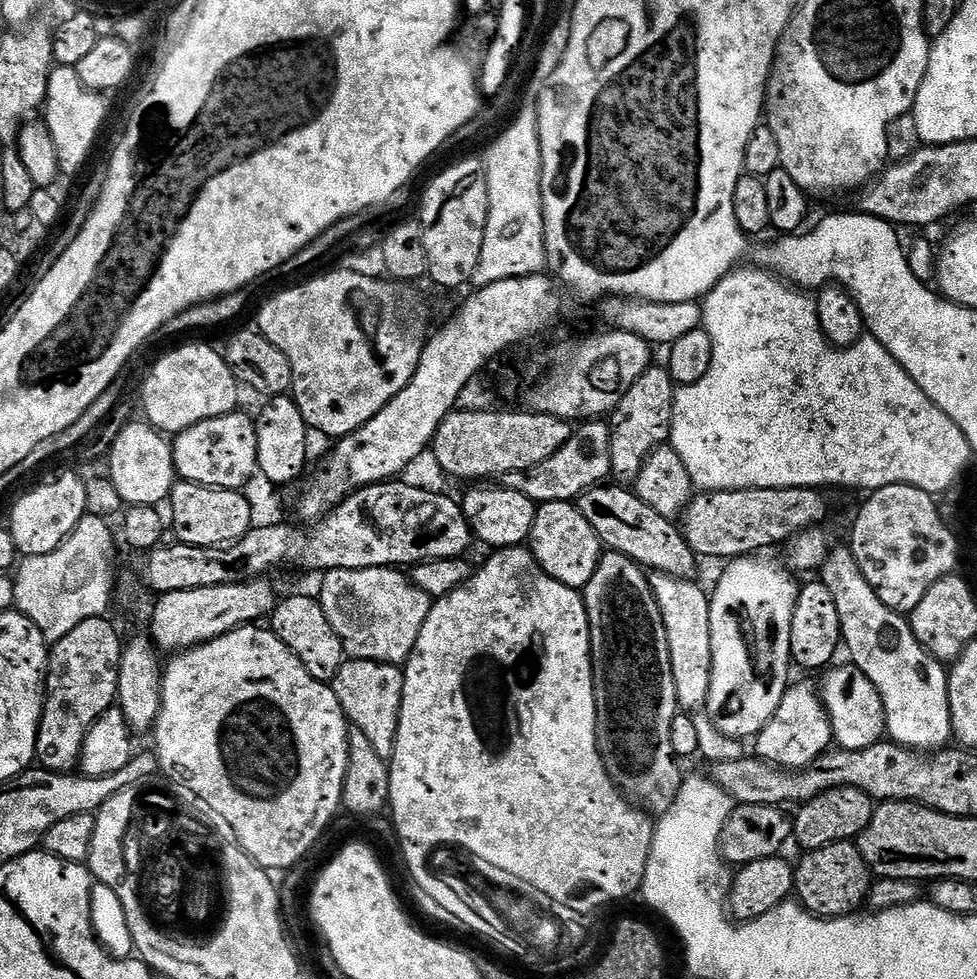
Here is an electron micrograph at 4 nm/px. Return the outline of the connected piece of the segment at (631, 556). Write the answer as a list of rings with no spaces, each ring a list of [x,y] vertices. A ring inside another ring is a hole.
[[[597,486],[579,497],[580,512],[590,522],[590,526],[600,537],[600,543],[605,549],[619,554],[648,570],[664,572],[667,576],[688,578],[696,568],[698,557],[692,547],[686,542],[683,531],[676,528],[671,519],[658,510],[642,502],[635,491],[624,488],[608,488]]]

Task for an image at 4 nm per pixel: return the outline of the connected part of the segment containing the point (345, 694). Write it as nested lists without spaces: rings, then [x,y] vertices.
[[[345,659],[330,687],[336,691],[338,702],[351,726],[366,734],[378,755],[391,757],[396,745],[400,707],[404,693],[404,673],[397,665],[383,664],[377,660]]]

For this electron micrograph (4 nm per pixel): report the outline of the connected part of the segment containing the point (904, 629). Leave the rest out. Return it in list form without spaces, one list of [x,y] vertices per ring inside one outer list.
[[[851,547],[836,548],[832,553],[830,552],[823,557],[825,558],[824,569],[821,570],[819,579],[830,590],[834,598],[834,606],[838,606],[842,644],[846,652],[848,648],[853,662],[856,663],[855,671],[866,677],[882,698],[884,722],[891,743],[921,754],[943,749],[953,739],[952,701],[950,691],[948,692],[950,676],[945,665],[921,646],[911,623],[901,613],[895,612],[893,608],[887,608],[880,601],[874,586],[870,586],[870,582],[862,574],[860,561],[856,559],[855,551]]]

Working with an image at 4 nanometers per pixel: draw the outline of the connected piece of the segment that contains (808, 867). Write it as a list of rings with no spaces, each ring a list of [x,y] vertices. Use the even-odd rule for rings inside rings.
[[[839,840],[821,848],[813,848],[795,865],[795,895],[809,912],[825,918],[839,918],[857,911],[859,904],[868,899],[868,889],[874,883],[869,861],[865,853],[856,849],[851,840]]]

